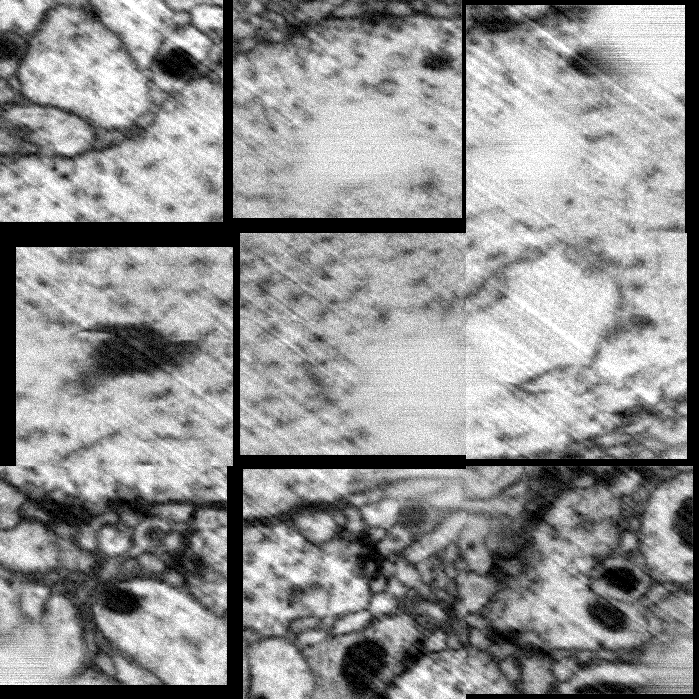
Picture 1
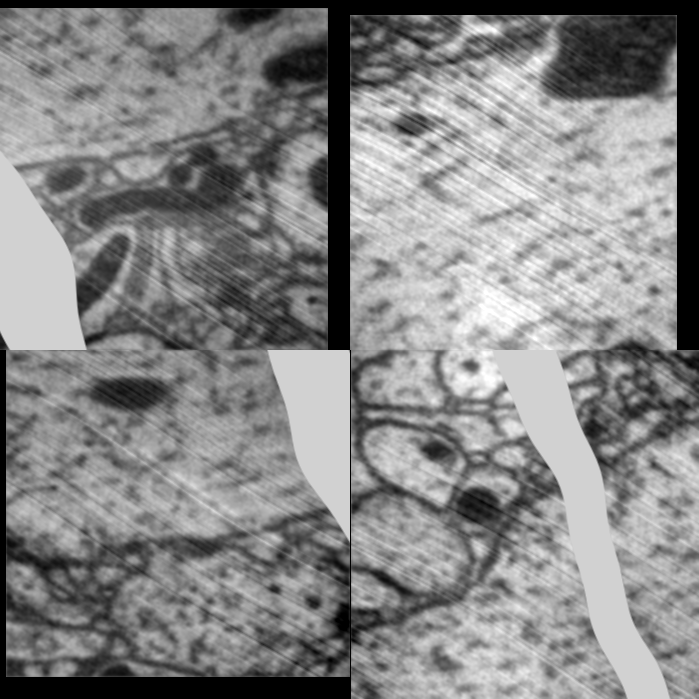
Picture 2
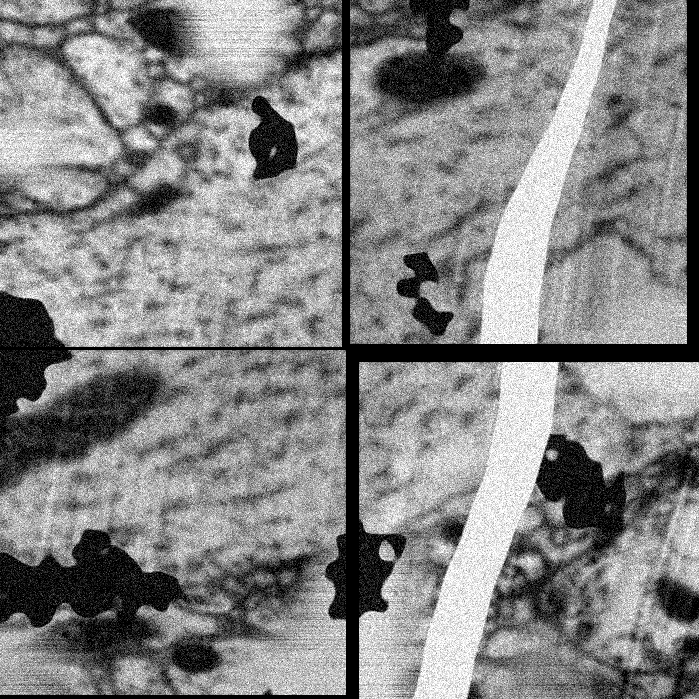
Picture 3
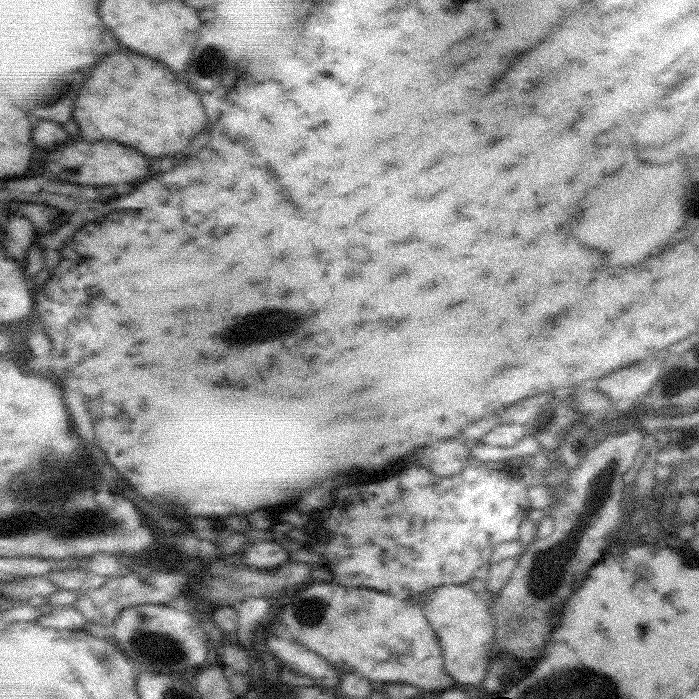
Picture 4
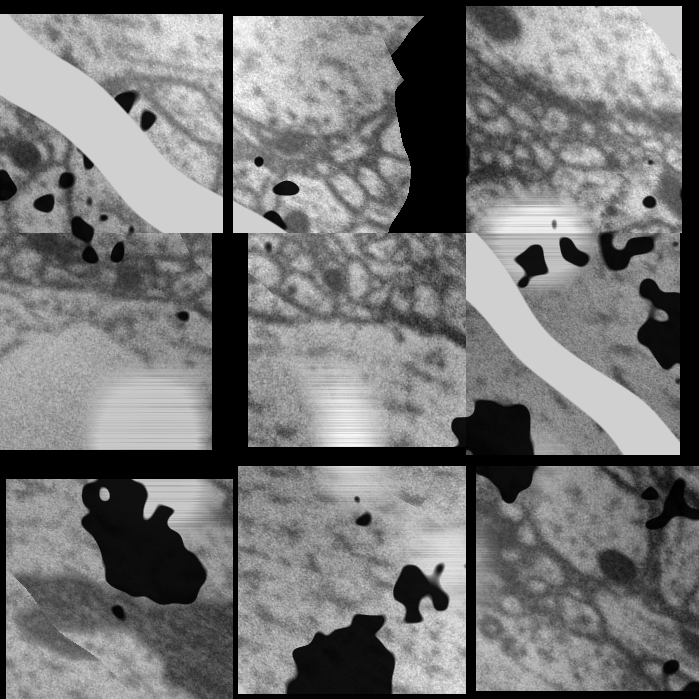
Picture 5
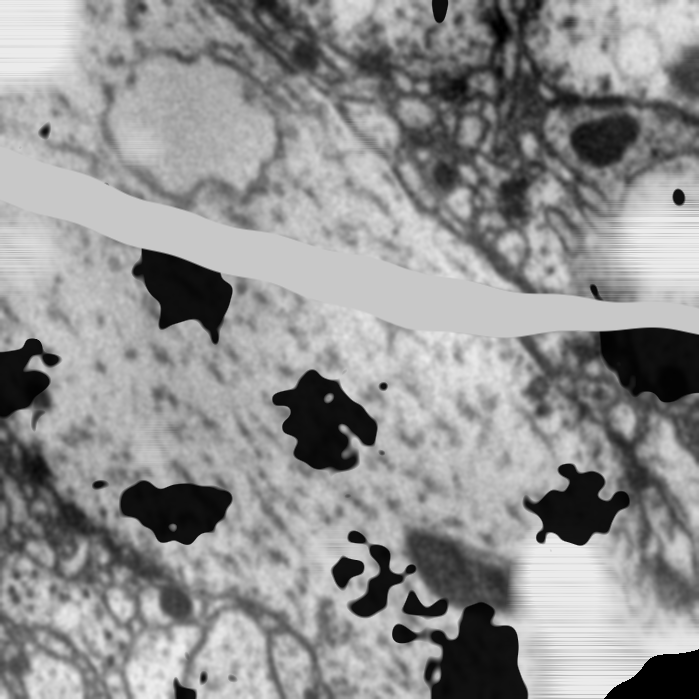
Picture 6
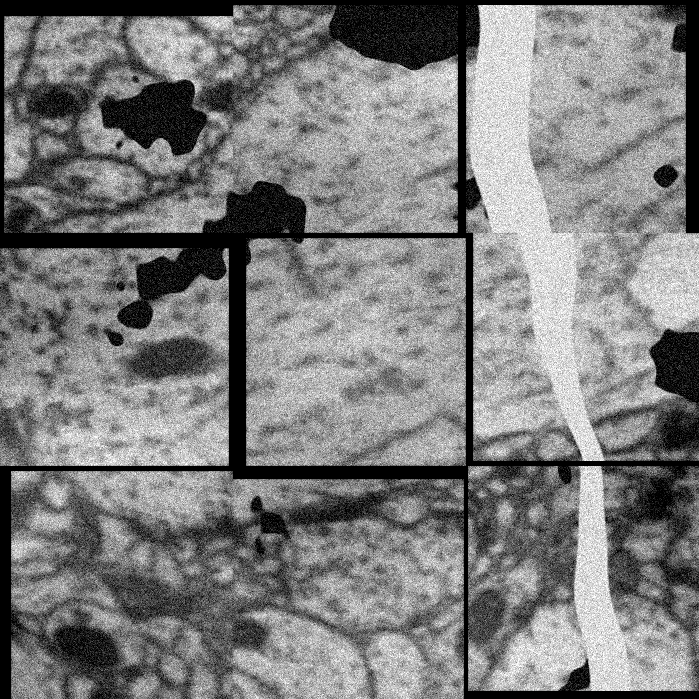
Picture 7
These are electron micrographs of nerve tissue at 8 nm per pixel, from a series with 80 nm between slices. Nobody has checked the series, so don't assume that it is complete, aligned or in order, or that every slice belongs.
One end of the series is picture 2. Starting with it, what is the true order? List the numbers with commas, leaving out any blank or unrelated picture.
2, 4, 7, 1, 6, 5, 3

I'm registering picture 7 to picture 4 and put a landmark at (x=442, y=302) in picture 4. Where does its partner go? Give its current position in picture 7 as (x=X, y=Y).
(x=423, y=341)

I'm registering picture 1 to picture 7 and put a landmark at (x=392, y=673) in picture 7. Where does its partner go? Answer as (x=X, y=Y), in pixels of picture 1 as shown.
(x=277, y=680)

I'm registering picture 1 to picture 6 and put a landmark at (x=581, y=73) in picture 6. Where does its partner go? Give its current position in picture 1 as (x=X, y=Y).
(x=424, y=688)

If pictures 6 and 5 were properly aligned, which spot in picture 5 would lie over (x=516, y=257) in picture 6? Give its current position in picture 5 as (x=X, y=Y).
(x=430, y=314)

